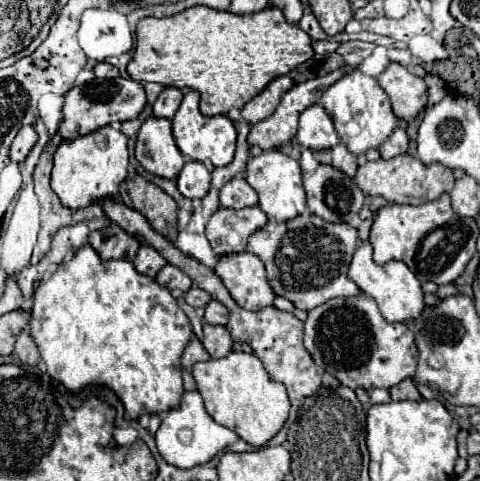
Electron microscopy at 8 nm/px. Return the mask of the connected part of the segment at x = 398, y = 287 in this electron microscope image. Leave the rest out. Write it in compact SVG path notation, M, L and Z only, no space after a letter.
M369 242L361 244L355 254L353 254L353 260L351 260L351 266L349 266L349 278L359 286L359 290L367 296L371 296L383 318L387 322L405 322L405 320L413 320L417 318L423 308L425 308L425 302L423 302L423 292L421 292L421 284L419 280L415 278L415 274L403 264L403 262L397 262L397 260L391 260L383 266L375 264L373 262L373 248Z

